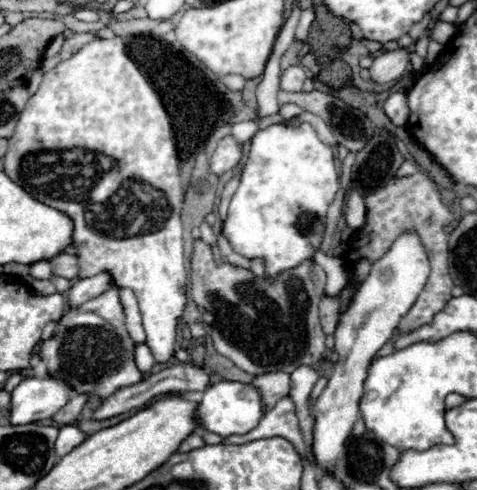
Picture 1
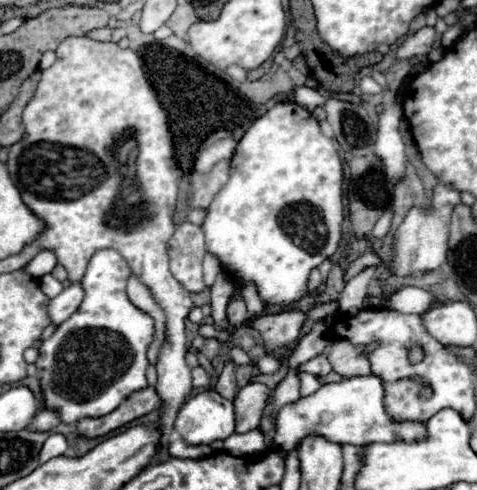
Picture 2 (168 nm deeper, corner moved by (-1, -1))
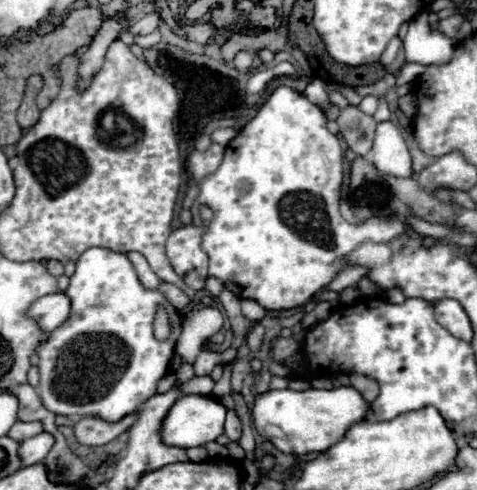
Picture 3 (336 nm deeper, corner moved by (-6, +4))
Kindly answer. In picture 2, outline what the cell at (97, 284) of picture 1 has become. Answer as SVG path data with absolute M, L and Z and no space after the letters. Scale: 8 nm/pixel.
M71 284L69 288L65 288L57 298L53 298L49 302L51 322L55 326L61 324L61 322L65 322L81 306L83 296L85 296L85 290L81 288L81 284Z

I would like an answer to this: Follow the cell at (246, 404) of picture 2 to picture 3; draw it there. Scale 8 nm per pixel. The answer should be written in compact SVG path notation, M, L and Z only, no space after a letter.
M228 411L228 413L226 413L224 435L226 435L230 441L238 441L240 435L242 435L242 423L240 423L240 419L238 419L238 415L236 415L234 411Z

